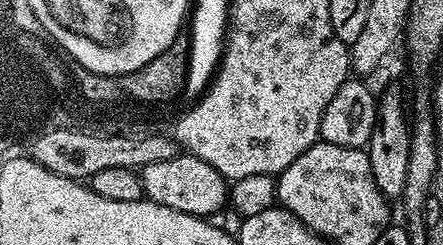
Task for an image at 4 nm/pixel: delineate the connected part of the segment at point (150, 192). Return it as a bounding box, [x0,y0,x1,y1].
[141,153,228,217]

